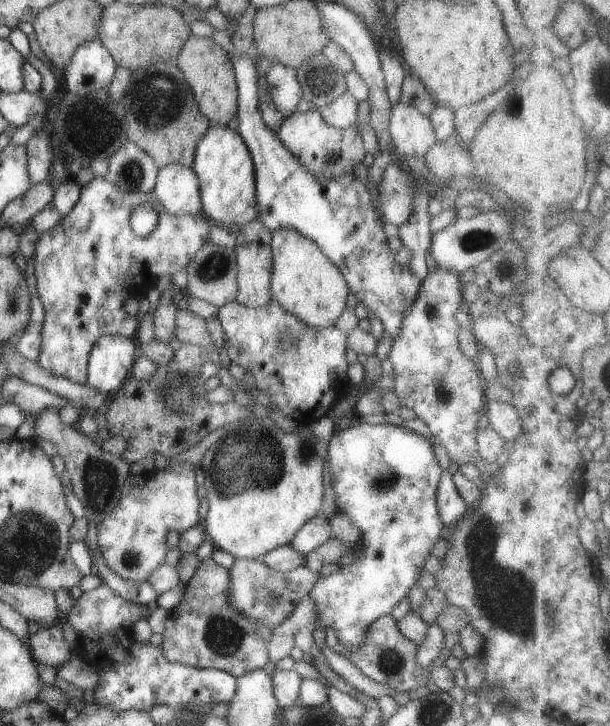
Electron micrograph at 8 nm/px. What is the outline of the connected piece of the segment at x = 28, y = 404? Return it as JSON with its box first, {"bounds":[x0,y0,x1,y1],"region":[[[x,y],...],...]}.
{"bounds":[1,374,70,440],"region":[[[10,374],[4,379],[1,395],[25,413],[26,417],[23,423],[16,429],[16,437],[21,440],[29,440],[30,438],[35,440],[37,438],[36,432],[34,432],[36,414],[50,407],[58,410],[70,403],[69,400],[46,392],[38,385],[28,384],[25,380]]]}

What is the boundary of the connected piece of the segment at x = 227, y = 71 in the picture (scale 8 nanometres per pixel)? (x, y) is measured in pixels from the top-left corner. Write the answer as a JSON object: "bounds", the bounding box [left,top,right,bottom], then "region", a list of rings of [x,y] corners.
{"bounds":[175,34,238,126],"region":[[[191,34],[182,45],[181,51],[175,61],[177,68],[184,74],[184,80],[190,85],[194,93],[200,114],[209,120],[211,125],[226,126],[230,120],[236,118],[238,108],[238,91],[235,81],[235,72],[230,53],[227,49],[214,43],[211,37],[199,37]]]}

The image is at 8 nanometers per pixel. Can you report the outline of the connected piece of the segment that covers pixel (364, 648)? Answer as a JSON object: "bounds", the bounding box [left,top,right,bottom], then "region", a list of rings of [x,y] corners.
{"bounds":[326,615,427,690],"region":[[[391,615],[380,616],[368,626],[366,634],[363,636],[364,642],[358,650],[352,650],[352,648],[346,648],[338,638],[336,638],[336,632],[330,628],[326,632],[326,646],[334,652],[345,656],[350,660],[351,664],[354,664],[362,674],[366,674],[368,678],[380,682],[382,685],[387,685],[393,690],[416,690],[416,688],[426,686],[427,680],[421,677],[422,672],[419,671],[418,664],[415,663],[415,656],[419,645],[406,638],[398,626],[396,626],[396,620]]]}

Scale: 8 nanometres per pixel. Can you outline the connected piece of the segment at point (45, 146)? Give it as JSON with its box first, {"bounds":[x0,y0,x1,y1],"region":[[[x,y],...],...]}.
{"bounds":[24,130,53,183],"region":[[[44,130],[34,133],[24,145],[27,152],[27,171],[32,183],[46,181],[53,162],[50,140]]]}

